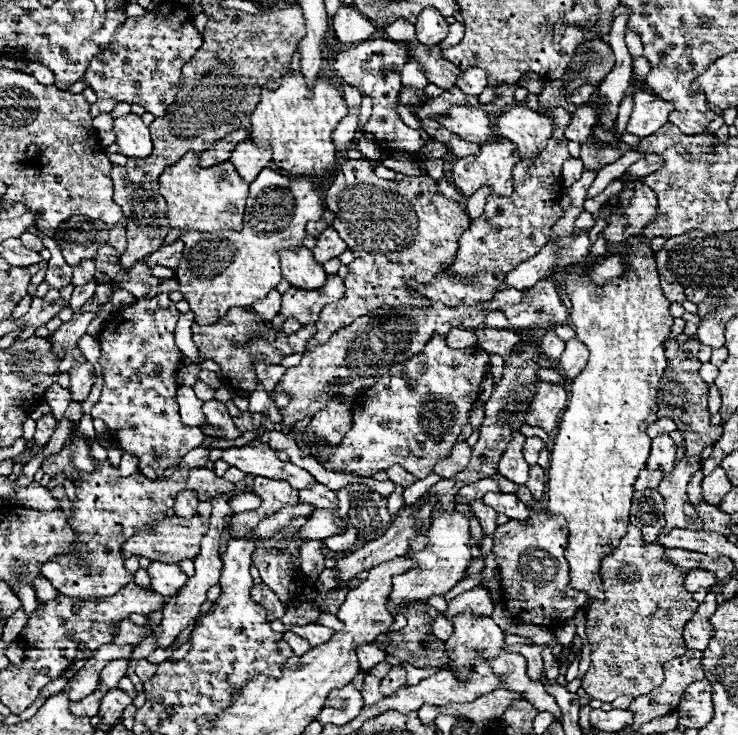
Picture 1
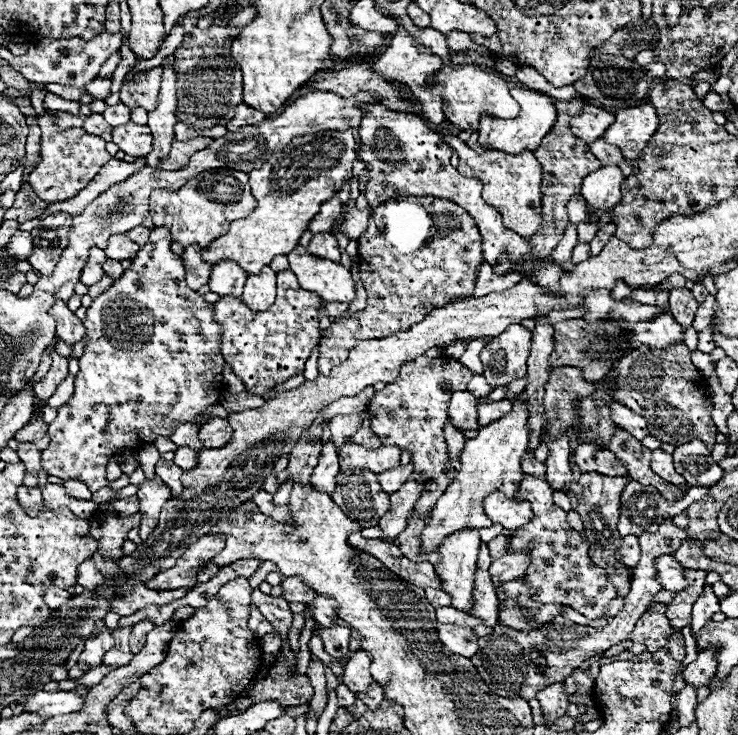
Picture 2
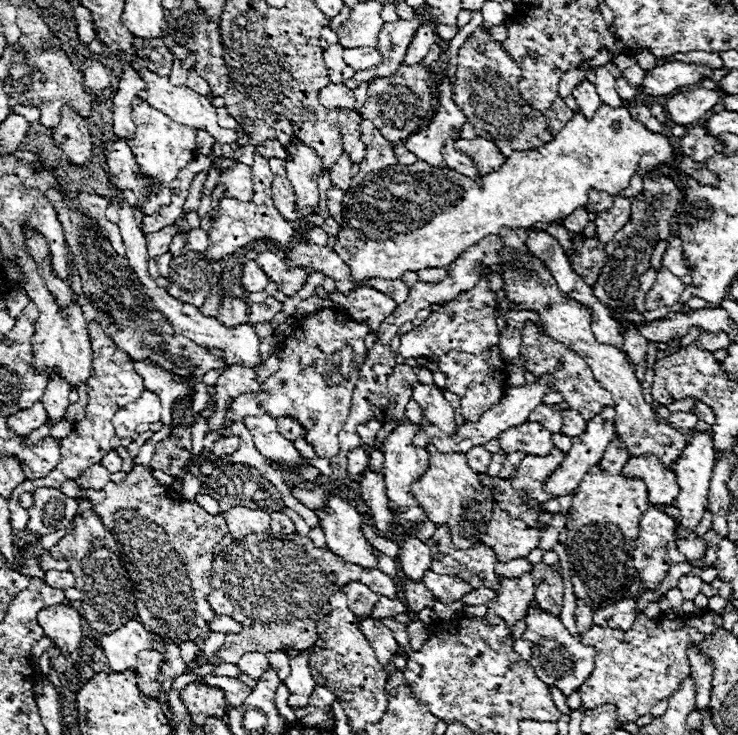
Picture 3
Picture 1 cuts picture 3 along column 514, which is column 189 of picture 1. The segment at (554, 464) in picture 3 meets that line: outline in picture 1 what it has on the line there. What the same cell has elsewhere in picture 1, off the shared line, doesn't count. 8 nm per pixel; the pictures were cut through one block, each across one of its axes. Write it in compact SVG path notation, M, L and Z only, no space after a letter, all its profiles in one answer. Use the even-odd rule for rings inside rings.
M192 468L188 476L188 488L192 488L198 494L198 500L208 502L216 498L218 494L228 494L234 490L232 482L226 482L224 478L218 478L212 470L206 468Z

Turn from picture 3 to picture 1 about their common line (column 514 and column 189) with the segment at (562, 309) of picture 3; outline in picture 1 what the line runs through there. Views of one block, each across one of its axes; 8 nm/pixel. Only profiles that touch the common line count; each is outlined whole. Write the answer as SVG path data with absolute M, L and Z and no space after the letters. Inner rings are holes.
M264 168L258 174L258 178L250 184L244 228L240 230L240 234L230 232L208 234L194 230L184 234L182 242L186 244L186 248L180 266L176 268L176 280L180 286L178 290L190 304L190 310L196 314L196 324L214 324L216 320L222 320L222 316L226 316L230 308L250 308L254 300L268 296L268 292L276 288L282 280L278 252L290 246L302 246L302 240L306 238L306 224L310 220L320 220L322 214L324 214L322 190L316 182L312 182L306 176L282 176L272 168Z

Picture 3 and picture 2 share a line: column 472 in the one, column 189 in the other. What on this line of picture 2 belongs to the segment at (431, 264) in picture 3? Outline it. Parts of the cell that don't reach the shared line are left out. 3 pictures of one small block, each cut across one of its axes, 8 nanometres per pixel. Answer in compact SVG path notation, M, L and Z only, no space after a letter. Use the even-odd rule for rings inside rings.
M214 168L202 172L200 176L188 180L188 184L178 192L156 190L152 194L154 226L168 228L172 240L182 246L200 244L202 248L206 248L208 244L212 244L212 240L224 236L234 220L250 216L252 210L256 210L256 200L250 194L248 174L232 168Z

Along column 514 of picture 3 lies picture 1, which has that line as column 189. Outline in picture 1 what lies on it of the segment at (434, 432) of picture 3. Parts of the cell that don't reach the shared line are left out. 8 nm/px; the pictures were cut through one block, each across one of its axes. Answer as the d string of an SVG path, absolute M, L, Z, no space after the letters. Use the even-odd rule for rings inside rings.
M180 386L176 390L176 402L180 406L180 416L186 426L200 426L204 422L204 412L202 412L204 402L196 398L190 386Z

